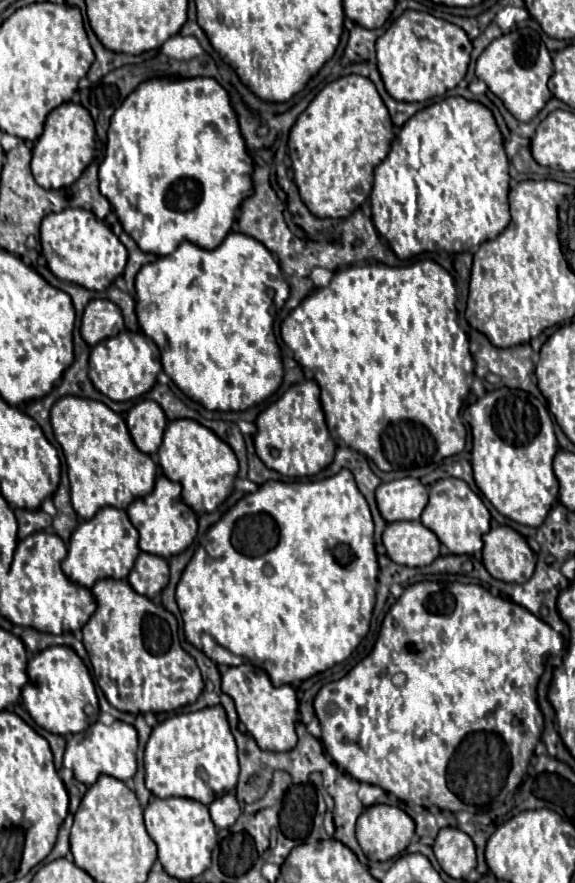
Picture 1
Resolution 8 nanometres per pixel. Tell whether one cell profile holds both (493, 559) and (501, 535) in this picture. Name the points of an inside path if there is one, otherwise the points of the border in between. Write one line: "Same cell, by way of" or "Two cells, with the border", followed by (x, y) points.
Same cell, by way of (493, 544)

